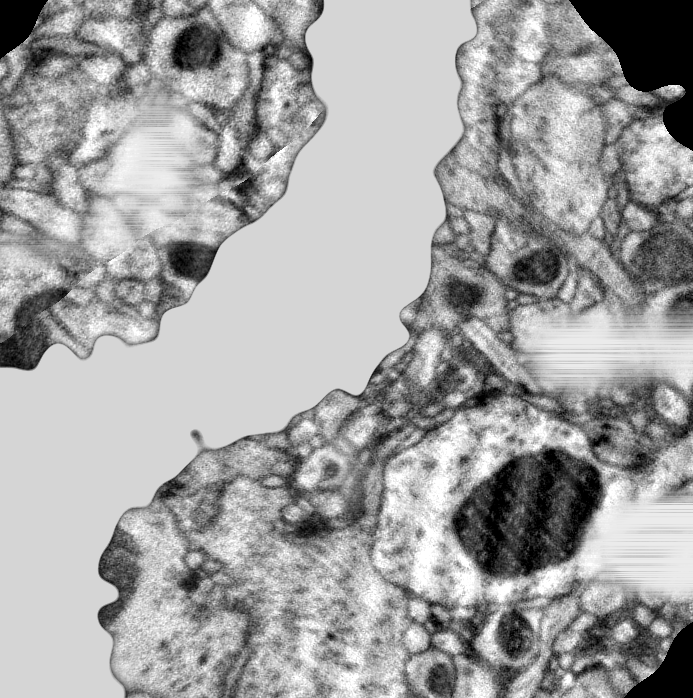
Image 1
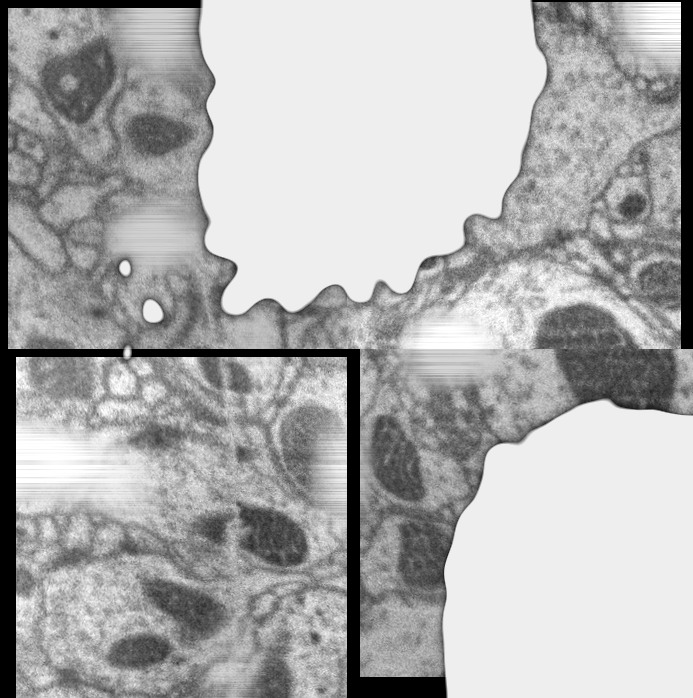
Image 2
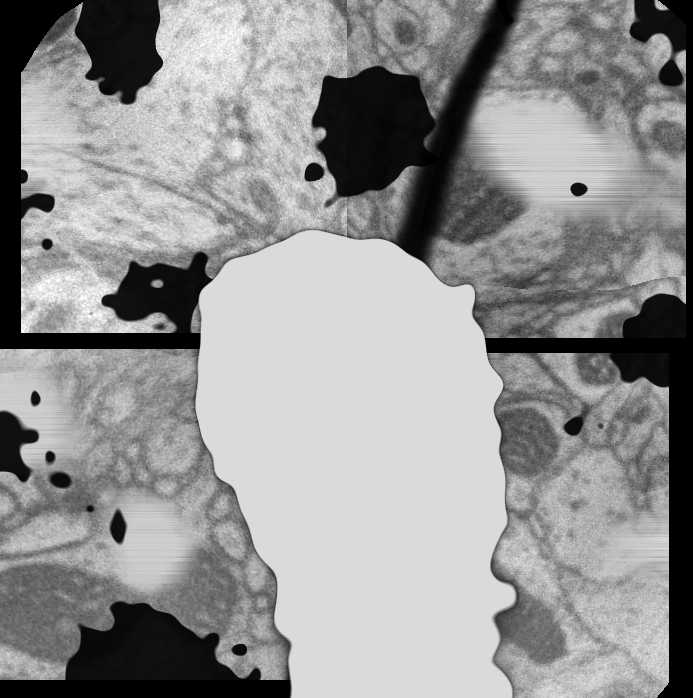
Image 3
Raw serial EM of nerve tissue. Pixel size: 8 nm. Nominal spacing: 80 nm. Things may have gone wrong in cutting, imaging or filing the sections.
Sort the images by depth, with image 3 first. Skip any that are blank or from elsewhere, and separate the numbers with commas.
3, 2, 1

